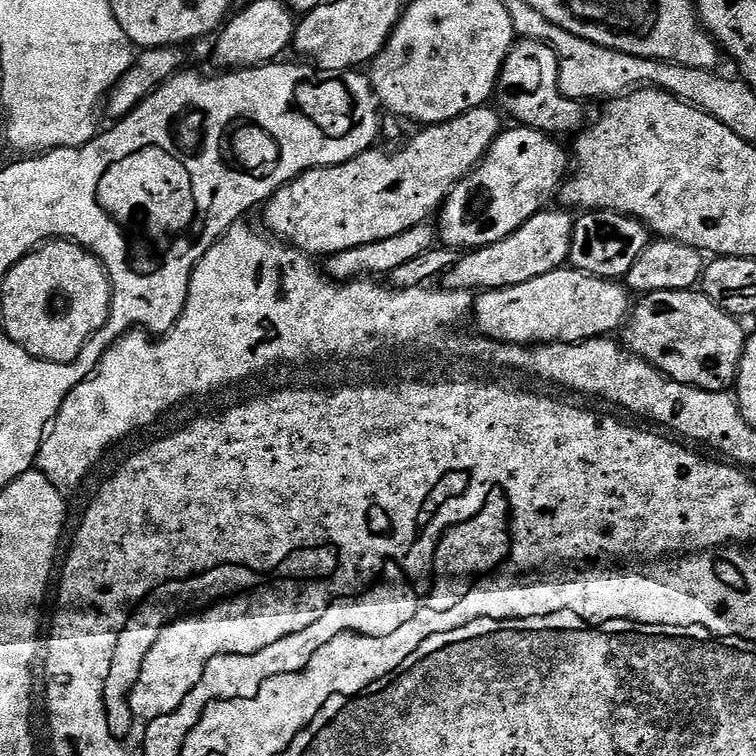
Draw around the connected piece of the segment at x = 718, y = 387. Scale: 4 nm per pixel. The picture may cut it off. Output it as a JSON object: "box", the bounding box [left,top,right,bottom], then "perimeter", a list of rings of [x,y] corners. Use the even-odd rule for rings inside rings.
{"box":[623,290,746,392],"perimeter":[[[700,290],[686,292],[650,292],[643,297],[640,305],[631,309],[623,325],[623,343],[633,356],[638,356],[648,364],[653,364],[664,376],[689,384],[691,388],[701,388],[707,392],[728,392],[735,389],[738,370],[744,353],[746,331],[739,319],[729,312],[723,312],[709,296]]]}

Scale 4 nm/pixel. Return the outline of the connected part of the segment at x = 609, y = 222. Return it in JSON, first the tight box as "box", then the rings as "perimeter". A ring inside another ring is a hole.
{"box":[568,210,650,280],"perimeter":[[[588,210],[581,216],[584,217],[575,221],[572,230],[572,249],[568,255],[571,267],[591,276],[601,276],[604,280],[627,277],[630,266],[638,262],[638,254],[642,254],[650,242],[648,225],[611,210]]]}

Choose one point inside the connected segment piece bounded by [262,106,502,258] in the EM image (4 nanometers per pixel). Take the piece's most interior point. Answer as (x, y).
(372, 197)

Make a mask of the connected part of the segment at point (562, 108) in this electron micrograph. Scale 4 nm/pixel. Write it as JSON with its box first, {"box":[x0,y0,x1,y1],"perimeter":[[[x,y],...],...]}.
{"box":[498,40,585,134],"perimeter":[[[524,40],[517,43],[508,53],[506,62],[500,71],[498,100],[500,96],[501,105],[499,104],[499,107],[505,113],[508,111],[516,119],[513,121],[517,125],[525,128],[539,128],[541,132],[549,134],[560,134],[556,132],[572,132],[571,134],[574,134],[585,127],[585,105],[579,100],[566,98],[560,89],[560,61],[561,59],[556,55],[556,51],[549,44],[545,44],[543,40]]]}

